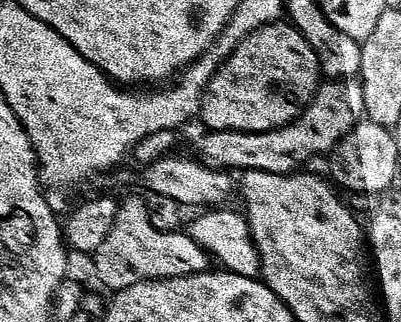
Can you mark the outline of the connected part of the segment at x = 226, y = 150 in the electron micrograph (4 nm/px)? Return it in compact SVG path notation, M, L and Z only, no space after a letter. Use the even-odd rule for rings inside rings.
M329 80L318 89L313 102L304 110L300 118L296 118L287 126L267 132L235 132L234 130L215 130L202 133L197 142L196 157L213 170L226 172L271 172L272 174L292 174L300 171L304 162L317 158L320 154L328 155L348 134L365 118L365 101L363 88L357 80Z

